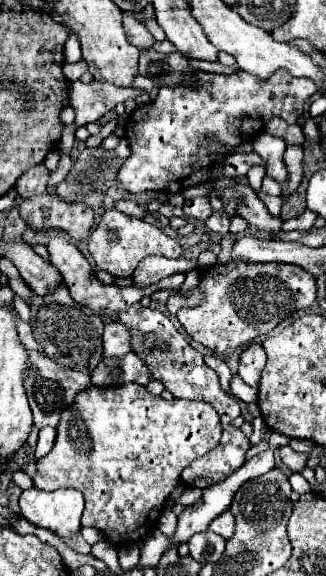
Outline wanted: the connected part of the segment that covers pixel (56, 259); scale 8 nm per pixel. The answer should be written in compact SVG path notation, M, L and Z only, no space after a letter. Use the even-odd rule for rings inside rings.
M52 236L50 238L50 242L48 242L48 252L50 252L50 262L60 270L60 274L62 274L62 278L64 278L64 284L70 288L70 296L78 302L78 304L82 304L82 306L86 306L86 308L90 308L96 316L100 316L102 318L102 314L104 312L122 312L122 310L128 310L132 304L136 304L136 302L140 302L142 300L142 296L144 294L152 294L152 292L156 292L156 290L178 290L182 284L184 284L184 274L172 274L170 278L166 278L166 280L162 280L162 282L158 282L158 284L154 284L154 286L150 286L150 288L136 288L136 286L128 286L128 288L120 288L120 286L116 286L116 284L110 284L110 286L106 286L106 284L102 284L96 276L94 276L94 270L92 270L92 266L90 266L90 262L80 254L80 250L76 248L76 244L74 242L68 242L66 238L62 238L62 236Z

